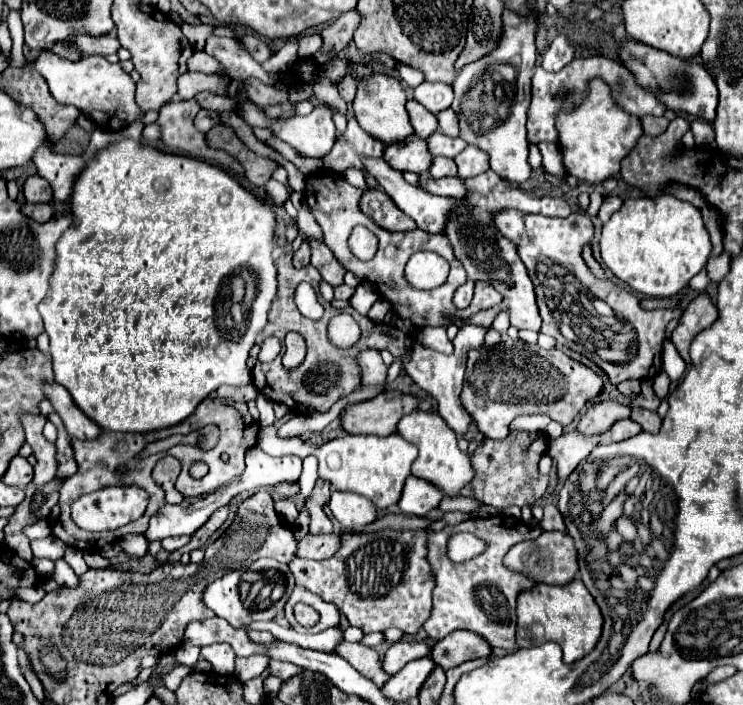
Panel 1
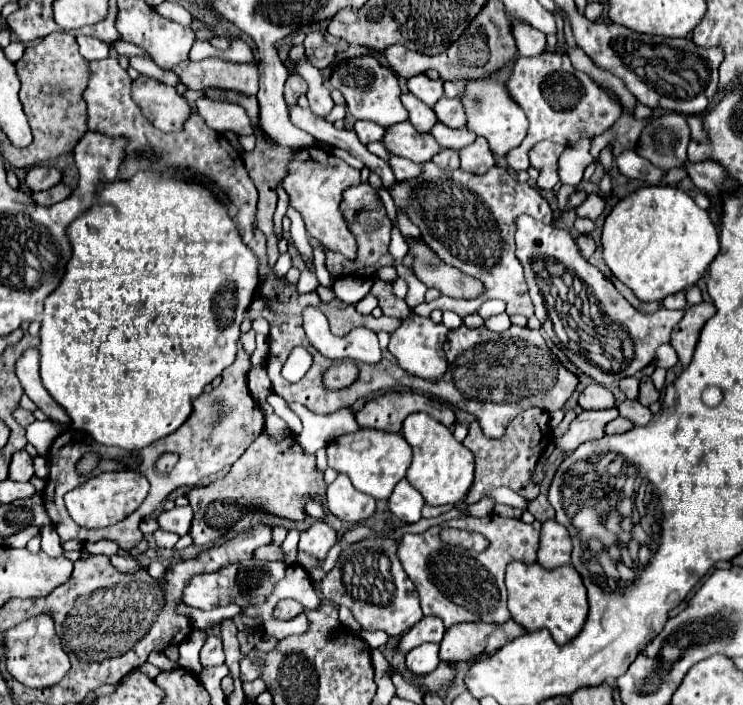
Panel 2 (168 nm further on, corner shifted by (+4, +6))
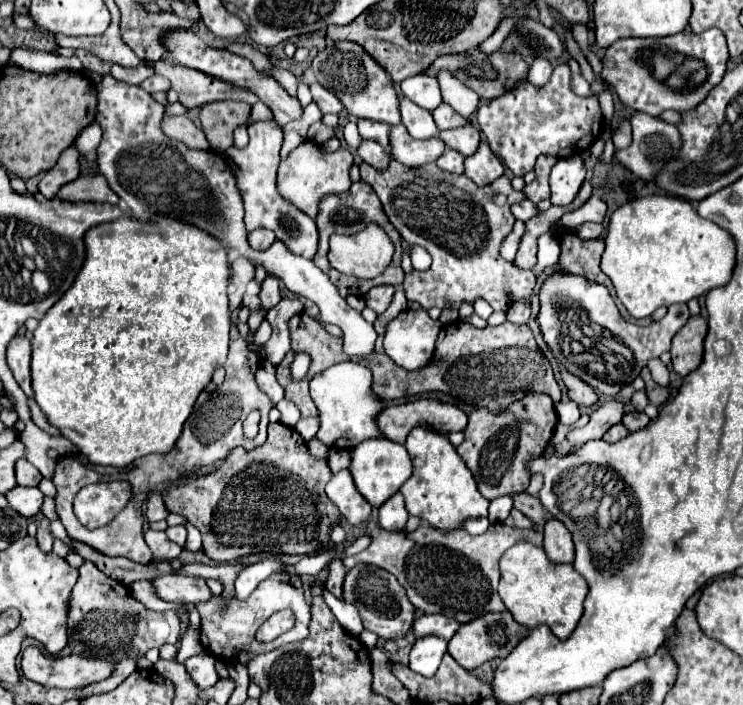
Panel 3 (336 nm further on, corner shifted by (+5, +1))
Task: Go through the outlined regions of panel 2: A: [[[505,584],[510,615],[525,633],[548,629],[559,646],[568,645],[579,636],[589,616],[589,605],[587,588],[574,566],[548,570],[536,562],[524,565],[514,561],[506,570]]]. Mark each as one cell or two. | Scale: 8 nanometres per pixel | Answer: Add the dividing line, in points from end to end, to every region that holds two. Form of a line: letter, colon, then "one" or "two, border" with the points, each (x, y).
A: one

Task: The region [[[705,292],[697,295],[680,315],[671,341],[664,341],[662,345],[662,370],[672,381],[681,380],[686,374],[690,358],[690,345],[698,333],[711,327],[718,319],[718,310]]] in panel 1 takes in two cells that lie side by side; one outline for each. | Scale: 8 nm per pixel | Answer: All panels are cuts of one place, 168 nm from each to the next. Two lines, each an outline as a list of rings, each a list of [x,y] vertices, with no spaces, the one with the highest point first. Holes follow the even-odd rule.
[[[705,292],[697,295],[688,304],[687,309],[682,311],[680,318],[678,318],[679,324],[671,335],[671,341],[687,365],[692,364],[690,358],[692,340],[698,333],[711,327],[718,319],[717,306],[709,297]]]
[[[664,341],[661,352],[662,370],[667,373],[672,381],[681,380],[686,374],[688,365],[686,361],[679,356],[677,348],[672,341]]]

